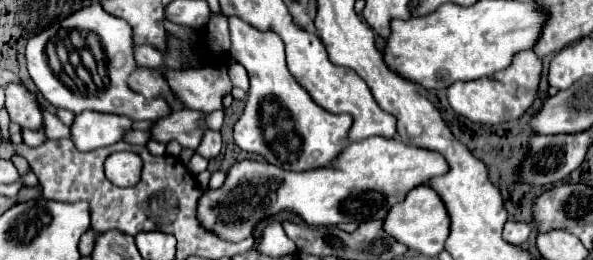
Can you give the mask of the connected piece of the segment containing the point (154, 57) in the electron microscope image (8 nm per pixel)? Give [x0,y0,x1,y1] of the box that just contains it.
[133,44,163,68]

